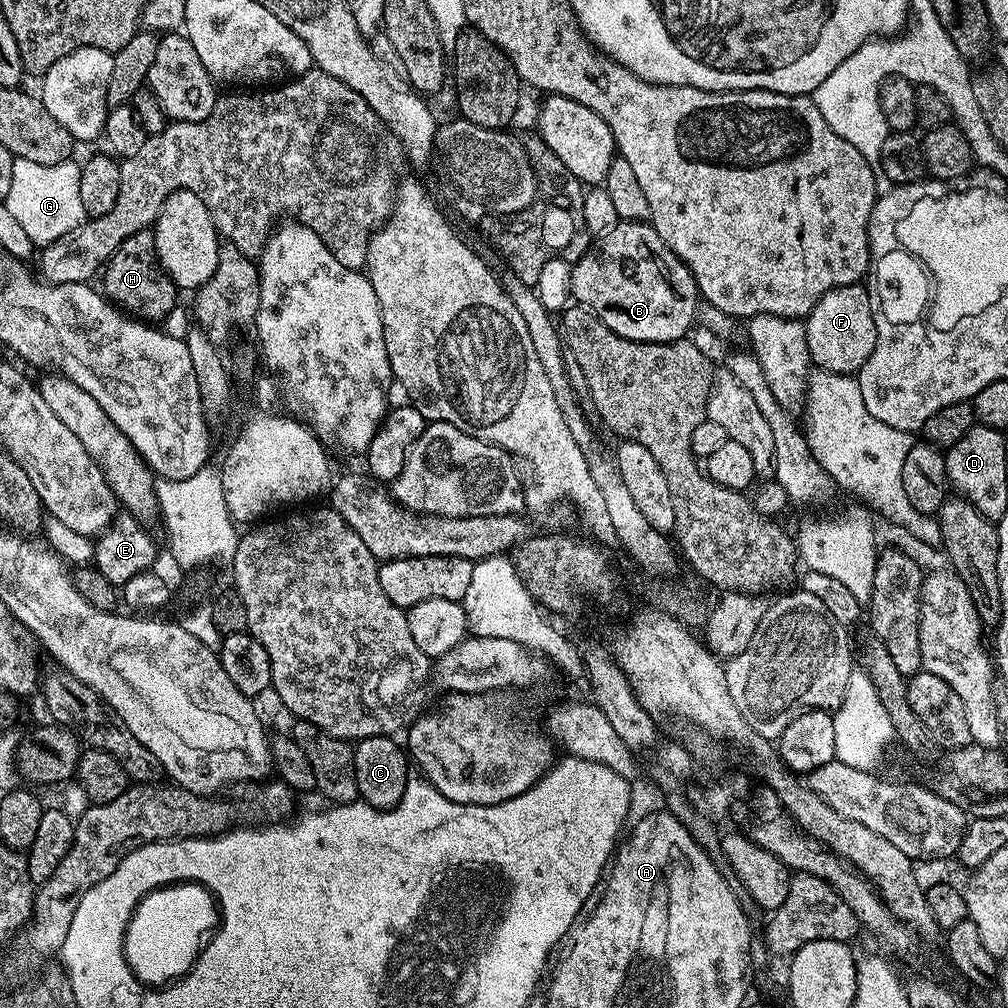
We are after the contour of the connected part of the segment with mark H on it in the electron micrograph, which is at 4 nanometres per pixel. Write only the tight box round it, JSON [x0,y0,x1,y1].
[103,230,178,322]

